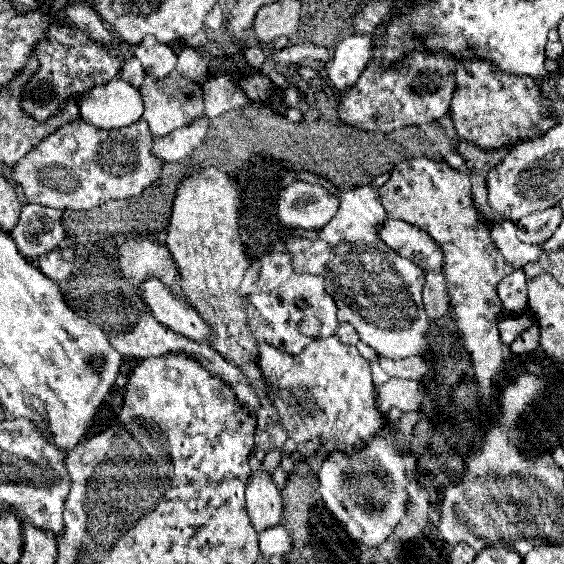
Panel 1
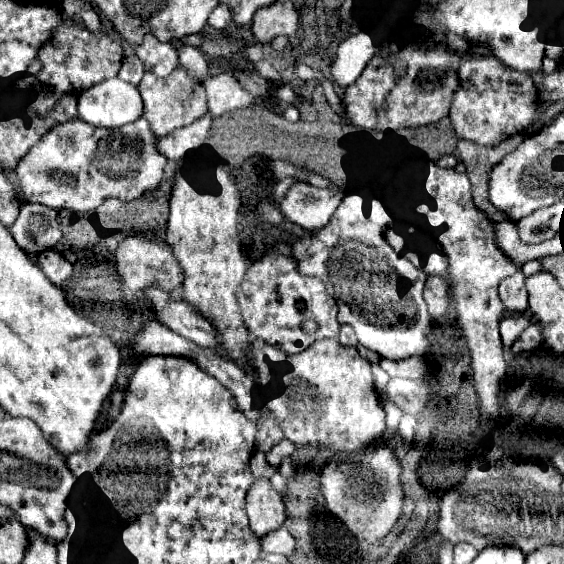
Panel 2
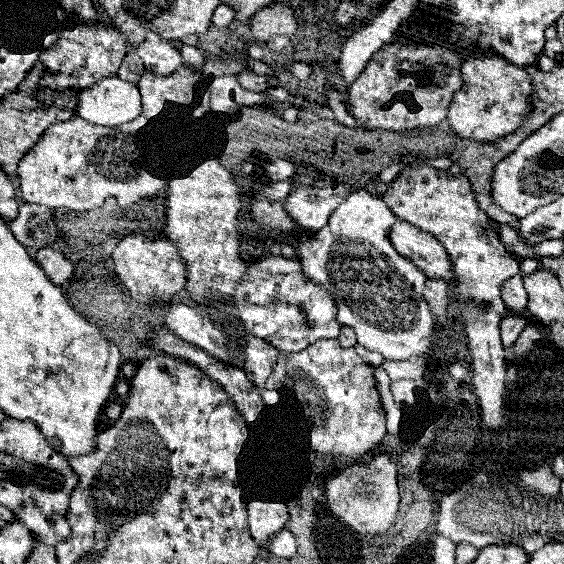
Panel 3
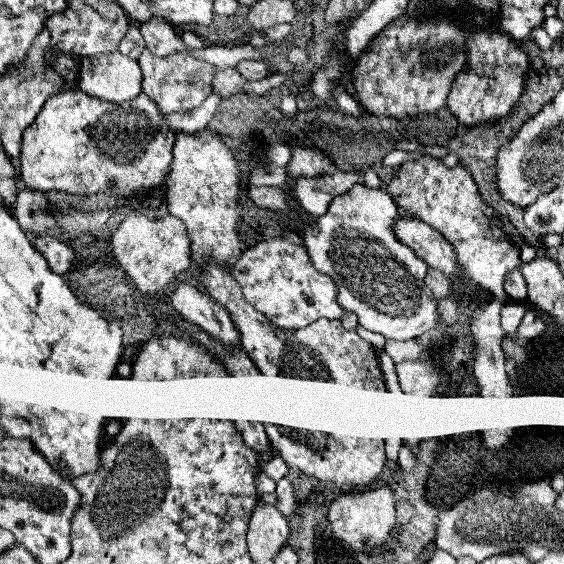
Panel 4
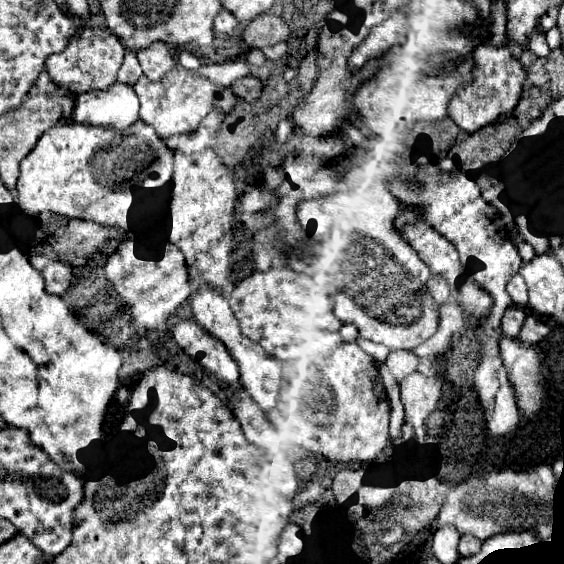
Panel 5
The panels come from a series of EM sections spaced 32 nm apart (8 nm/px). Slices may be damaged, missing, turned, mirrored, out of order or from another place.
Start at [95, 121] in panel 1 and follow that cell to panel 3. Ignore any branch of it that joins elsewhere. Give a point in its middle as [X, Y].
[113, 102]

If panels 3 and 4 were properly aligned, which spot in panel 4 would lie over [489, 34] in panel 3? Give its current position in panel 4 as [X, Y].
[490, 14]

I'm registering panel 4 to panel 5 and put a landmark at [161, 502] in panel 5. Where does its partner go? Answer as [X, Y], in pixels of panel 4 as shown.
[162, 505]

